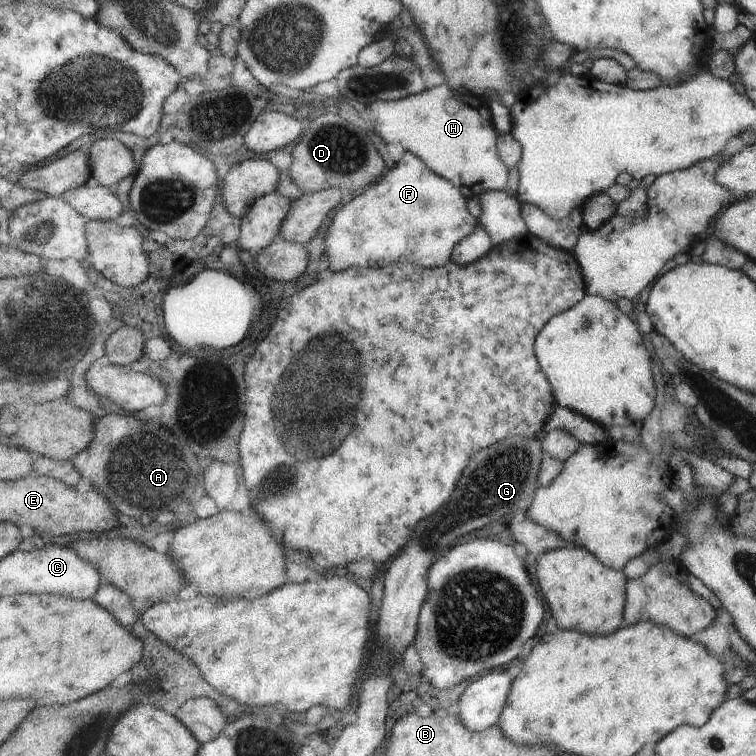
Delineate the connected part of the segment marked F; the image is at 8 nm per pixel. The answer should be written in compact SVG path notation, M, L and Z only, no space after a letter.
M407 151L396 167L363 194L343 205L331 218L326 226L325 256L333 272L353 266L375 268L379 266L379 262L391 264L405 260L421 264L425 268L439 268L451 260L453 248L475 233L479 225L480 219L469 210L467 198L459 193L457 187L435 174L421 158Z

